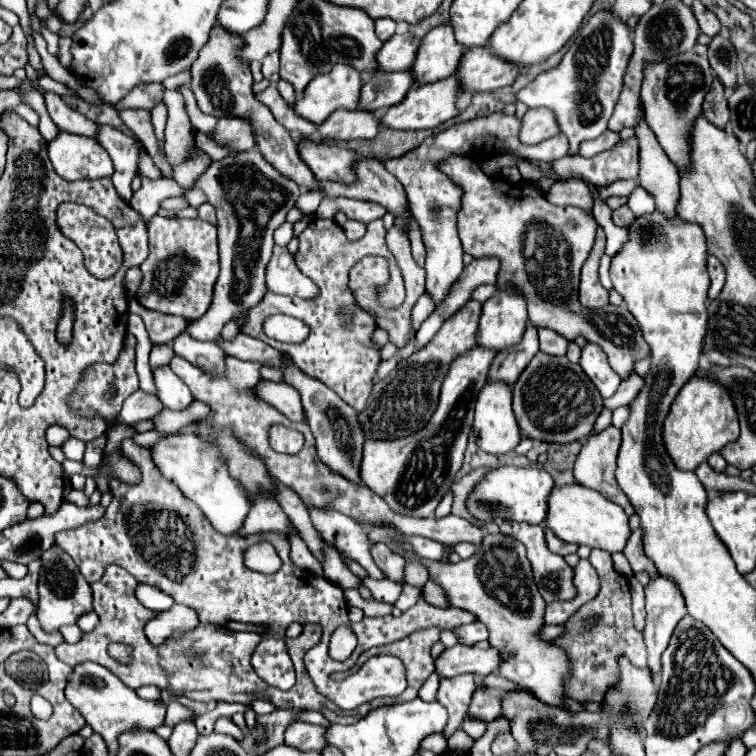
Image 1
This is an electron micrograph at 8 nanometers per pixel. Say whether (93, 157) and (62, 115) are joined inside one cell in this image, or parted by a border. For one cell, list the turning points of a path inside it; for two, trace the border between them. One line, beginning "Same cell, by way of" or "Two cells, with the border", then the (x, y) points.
Two cells, with the border (59, 131), (65, 131), (66, 133), (78, 134), (81, 136), (95, 137)

